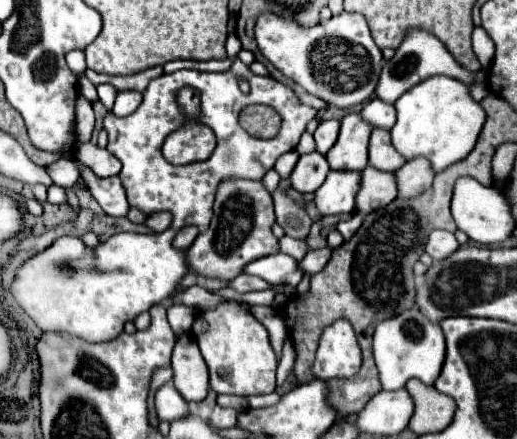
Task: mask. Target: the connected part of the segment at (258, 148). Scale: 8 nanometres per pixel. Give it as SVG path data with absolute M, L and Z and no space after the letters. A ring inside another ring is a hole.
M233 59L233 65L229 71L223 73L201 73L201 71L175 71L171 75L161 75L149 83L149 87L143 93L143 101L137 107L135 113L119 119L113 113L107 113L103 127L109 133L107 151L111 151L121 163L123 169L119 173L127 201L131 207L137 207L145 215L153 215L159 211L169 211L173 215L171 229L179 231L185 225L195 225L199 231L205 231L209 227L211 215L213 215L213 199L217 183L225 177L237 177L237 179L253 179L259 181L263 175L273 169L275 161L287 153L293 151L299 143L299 137L303 135L307 123L317 115L317 111L309 105L303 105L295 91L273 77L259 77L253 75L251 69L239 61ZM245 77L251 85L251 91L245 95L239 91L237 79ZM183 87L191 87L199 93L201 99L201 111L199 111L199 123L213 129L217 135L217 147L213 155L203 163L191 163L191 165L171 165L161 155L163 141L169 133L173 133L177 127L185 123L185 115L179 109L177 93ZM247 105L269 105L281 115L281 131L273 139L257 139L245 133L239 125L239 113Z

